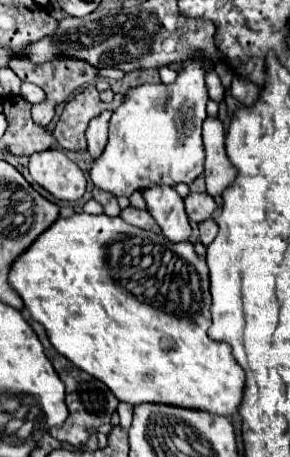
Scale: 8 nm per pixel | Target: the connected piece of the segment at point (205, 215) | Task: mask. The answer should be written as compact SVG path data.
M189 193L185 197L185 211L187 211L189 219L195 223L211 219L215 209L217 209L217 205L209 193Z

